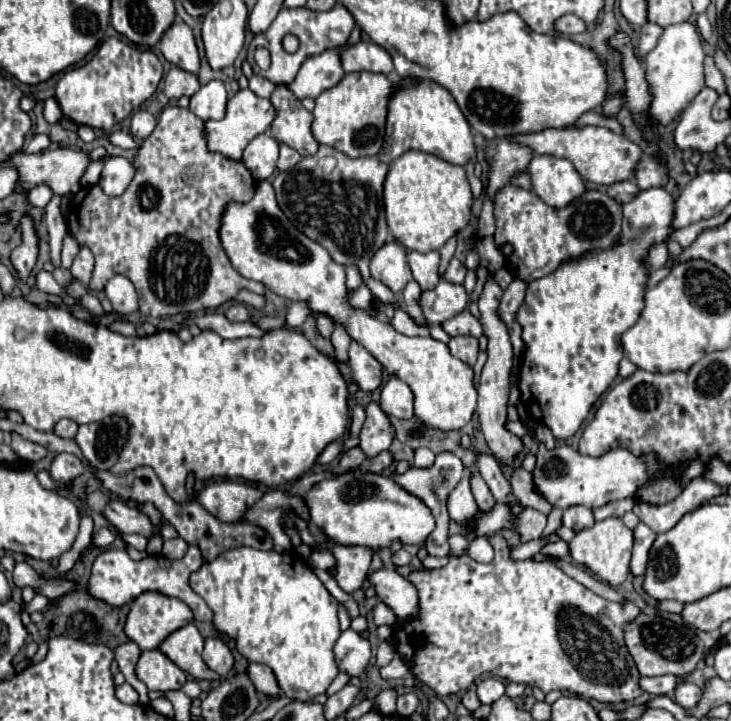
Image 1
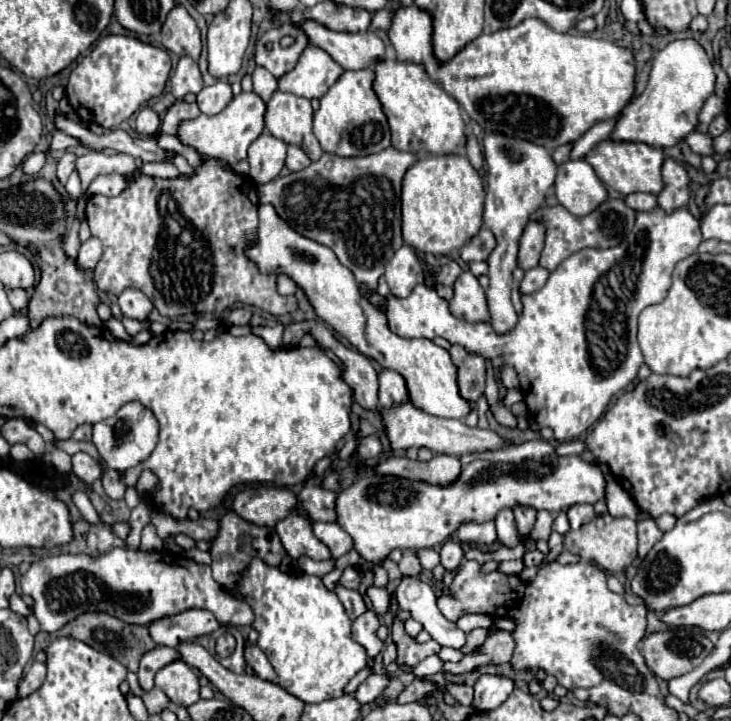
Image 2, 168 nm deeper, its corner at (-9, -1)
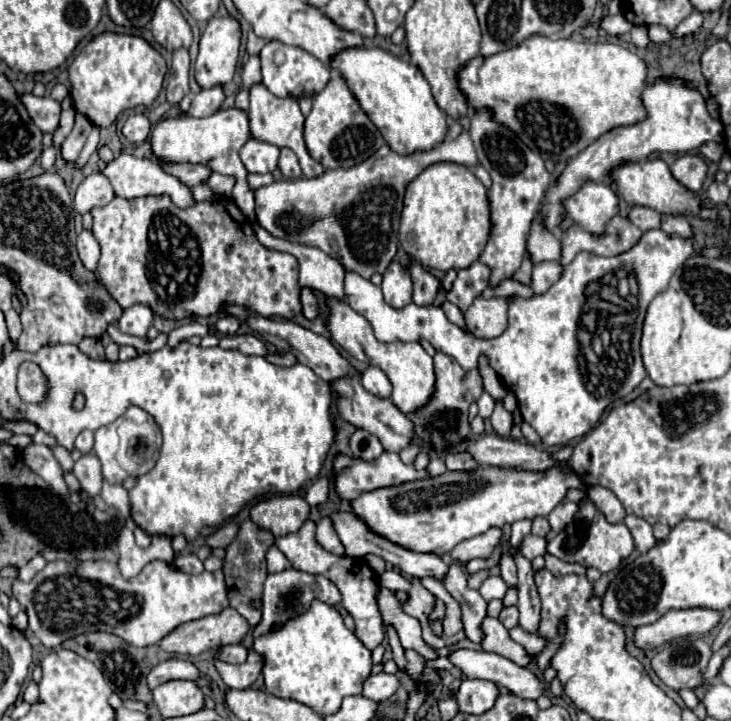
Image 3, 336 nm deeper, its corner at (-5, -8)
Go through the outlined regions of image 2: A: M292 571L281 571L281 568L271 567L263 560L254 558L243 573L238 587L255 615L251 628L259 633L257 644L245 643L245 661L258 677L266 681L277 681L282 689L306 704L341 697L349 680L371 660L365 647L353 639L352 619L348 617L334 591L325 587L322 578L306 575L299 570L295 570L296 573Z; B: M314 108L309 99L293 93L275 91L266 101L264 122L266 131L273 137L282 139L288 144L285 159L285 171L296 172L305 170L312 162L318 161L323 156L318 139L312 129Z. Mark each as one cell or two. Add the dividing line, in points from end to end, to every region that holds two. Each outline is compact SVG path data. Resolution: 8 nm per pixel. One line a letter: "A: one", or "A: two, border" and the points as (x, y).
A: two, border (257, 643), (276, 674), (275, 678), (277, 680)
B: two, border (288, 145), (296, 144), (312, 161)

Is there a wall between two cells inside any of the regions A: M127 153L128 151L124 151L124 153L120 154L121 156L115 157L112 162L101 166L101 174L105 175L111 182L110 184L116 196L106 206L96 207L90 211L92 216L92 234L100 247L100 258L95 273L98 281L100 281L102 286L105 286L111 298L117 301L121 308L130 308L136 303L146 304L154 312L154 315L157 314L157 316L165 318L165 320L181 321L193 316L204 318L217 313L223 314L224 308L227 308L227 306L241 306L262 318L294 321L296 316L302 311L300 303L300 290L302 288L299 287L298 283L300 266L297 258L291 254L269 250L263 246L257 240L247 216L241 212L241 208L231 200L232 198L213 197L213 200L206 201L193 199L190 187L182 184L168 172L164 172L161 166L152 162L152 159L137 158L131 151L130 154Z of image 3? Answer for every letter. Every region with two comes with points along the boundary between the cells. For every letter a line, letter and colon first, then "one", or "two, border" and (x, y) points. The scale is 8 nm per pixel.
A: two, border (116, 195), (132, 198), (149, 194), (165, 194), (179, 207), (187, 207), (197, 200)

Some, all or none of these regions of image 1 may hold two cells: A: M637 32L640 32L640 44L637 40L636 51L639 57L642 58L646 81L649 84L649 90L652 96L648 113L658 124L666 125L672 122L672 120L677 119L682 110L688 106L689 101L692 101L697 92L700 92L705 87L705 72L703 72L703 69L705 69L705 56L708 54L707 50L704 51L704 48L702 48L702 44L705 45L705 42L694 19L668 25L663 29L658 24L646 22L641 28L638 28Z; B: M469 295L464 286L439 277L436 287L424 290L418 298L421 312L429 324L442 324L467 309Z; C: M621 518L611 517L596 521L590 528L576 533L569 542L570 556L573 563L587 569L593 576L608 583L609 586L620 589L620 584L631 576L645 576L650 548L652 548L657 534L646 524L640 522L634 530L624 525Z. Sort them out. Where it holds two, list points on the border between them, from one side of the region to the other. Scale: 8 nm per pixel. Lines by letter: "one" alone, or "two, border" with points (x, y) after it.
A: two, border (663, 29), (655, 46), (642, 58)
B: one
C: two, border (633, 531), (629, 563), (631, 575)

